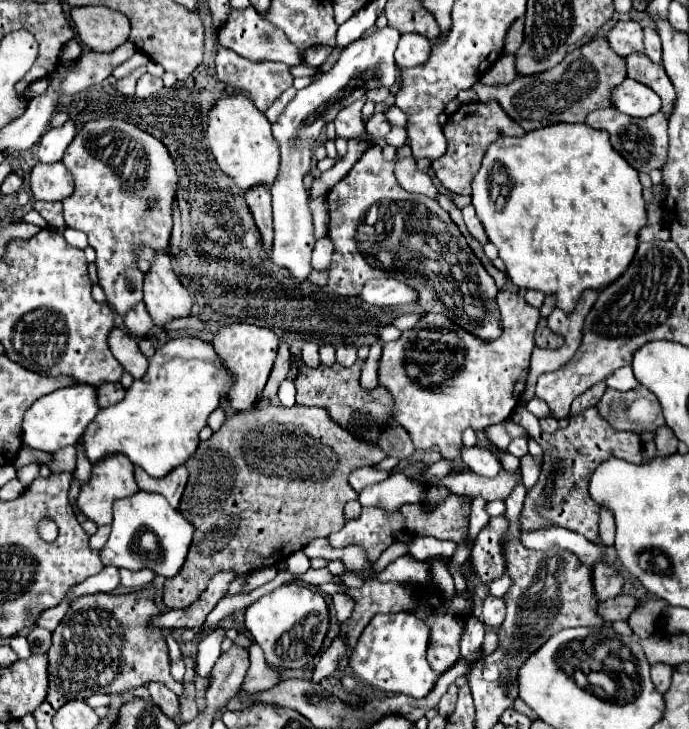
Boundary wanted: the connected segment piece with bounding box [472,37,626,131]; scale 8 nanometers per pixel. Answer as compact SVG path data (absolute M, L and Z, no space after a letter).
M596 37L592 43L574 49L560 61L556 67L538 73L538 75L518 75L508 85L482 85L474 83L478 99L496 99L504 111L520 125L524 131L532 131L536 127L546 127L552 123L584 123L586 115L610 107L608 91L618 87L626 77L626 59L616 55L608 45L606 37Z

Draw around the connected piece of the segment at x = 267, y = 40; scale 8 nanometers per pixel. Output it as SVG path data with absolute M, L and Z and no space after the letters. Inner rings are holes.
M252 7L248 9L230 9L228 19L222 23L222 27L218 27L218 41L220 45L224 45L226 49L236 51L238 55L250 59L250 61L282 61L288 67L292 65L300 65L300 51L288 41L288 37L274 27L270 21L262 19Z

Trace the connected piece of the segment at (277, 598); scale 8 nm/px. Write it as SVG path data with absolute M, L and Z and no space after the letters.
M290 581L246 609L246 629L262 647L268 665L300 669L310 665L320 653L322 641L330 629L330 607L320 591L310 589L306 583Z

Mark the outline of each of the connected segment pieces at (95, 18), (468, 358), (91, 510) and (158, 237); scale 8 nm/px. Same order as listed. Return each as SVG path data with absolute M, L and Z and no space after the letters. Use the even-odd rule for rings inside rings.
M74 7L70 11L72 15L72 21L76 23L76 31L82 39L82 43L88 47L88 49L94 49L94 51L114 51L118 45L126 43L128 41L128 35L130 35L130 21L128 17L124 17L124 13L120 11L112 11L110 7Z
M504 289L498 291L496 303L498 303L498 309L500 309L500 315L502 315L502 331L504 331L504 335L500 335L494 341L484 341L484 339L468 333L466 329L462 329L456 323L452 323L452 319L448 319L446 315L424 313L424 315L420 315L420 321L418 321L418 325L414 329L404 331L396 341L384 343L384 351L382 351L382 359L380 359L380 369L378 369L378 383L384 385L384 387L388 387L388 391L394 395L394 401L396 401L396 421L410 433L416 449L438 449L442 455L460 457L460 447L462 447L460 435L462 435L462 431L466 427L484 429L488 425L502 423L502 421L506 421L512 415L514 407L518 405L518 401L522 397L522 391L524 391L524 385L526 385L528 371L530 371L530 355L532 355L532 349L534 349L534 329L536 329L536 323L538 323L538 309L532 307L532 305L528 305L524 301L524 297L520 297L516 293L510 293L510 291L504 291Z
M120 453L108 455L108 457L104 457L92 465L90 479L80 487L78 507L88 519L96 521L96 525L108 525L108 523L112 523L112 503L116 499L128 497L136 491L138 491L138 485L134 481L134 467L132 467L129 459Z
M100 117L94 121L88 121L74 141L68 145L62 163L68 167L68 171L74 177L74 193L62 201L64 205L64 219L66 225L72 229L80 229L88 235L90 247L96 251L96 265L98 265L98 277L100 287L106 293L108 303L114 307L114 311L124 317L130 309L134 309L142 301L142 271L134 265L134 249L144 245L152 249L168 249L168 239L172 231L172 217L170 217L170 205L174 199L174 189L178 183L176 167L172 157L168 155L168 147L154 139L150 133L142 131L134 123L112 119L112 117ZM126 157L146 157L146 175L136 179L136 185L130 187L130 179L126 179L122 173L116 171L114 165L118 165L116 159Z

